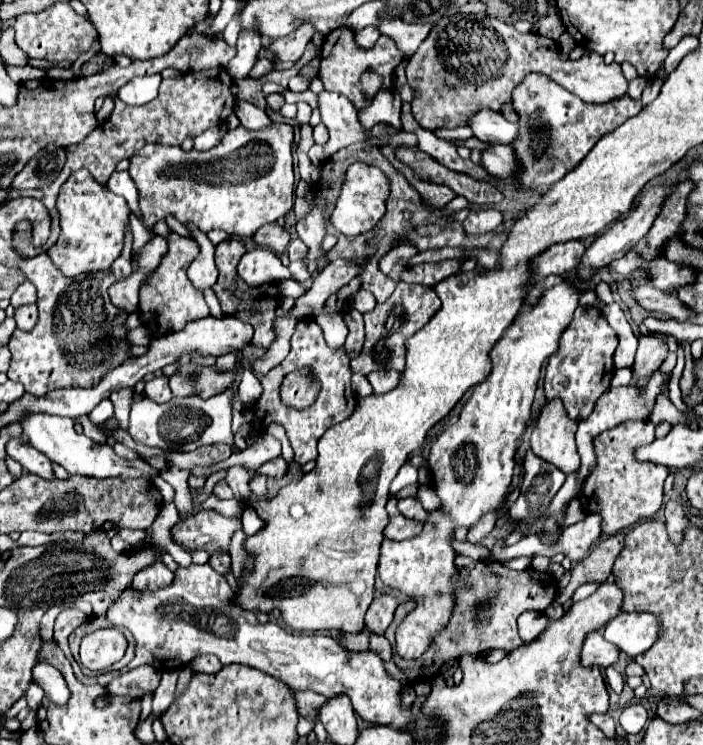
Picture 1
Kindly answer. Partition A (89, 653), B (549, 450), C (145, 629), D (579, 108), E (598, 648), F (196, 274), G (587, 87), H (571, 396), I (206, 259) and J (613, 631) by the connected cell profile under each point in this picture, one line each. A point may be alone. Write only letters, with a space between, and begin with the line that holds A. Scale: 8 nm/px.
A
B
C
D
E
F I
G
H
J

